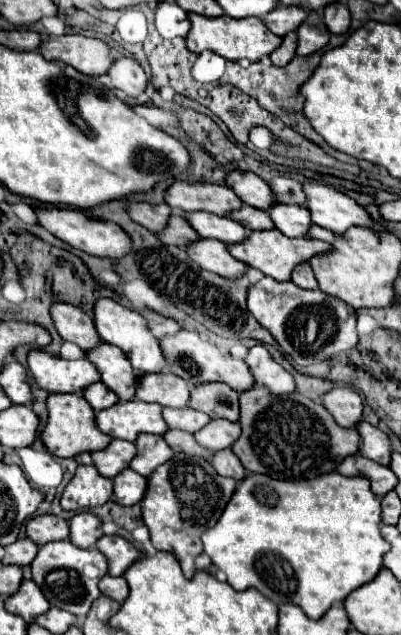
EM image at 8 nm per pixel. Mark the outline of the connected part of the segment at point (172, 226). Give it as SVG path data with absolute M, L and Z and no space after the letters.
M170 215L166 227L154 235L166 245L180 245L180 247L188 247L188 243L194 243L198 239L196 231L192 231L190 223L180 215Z

